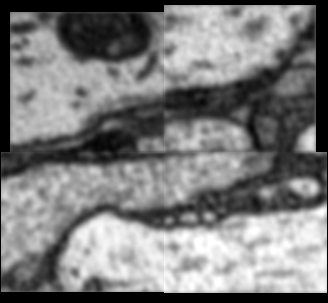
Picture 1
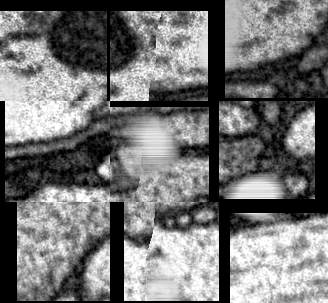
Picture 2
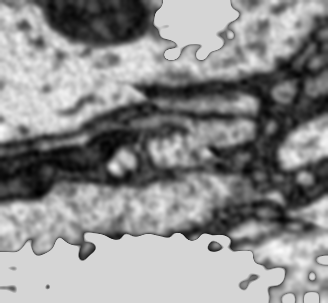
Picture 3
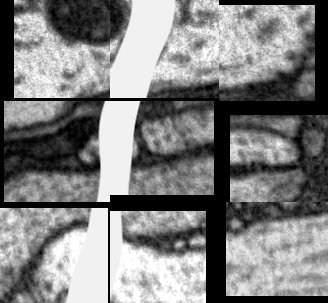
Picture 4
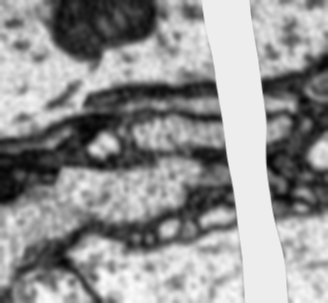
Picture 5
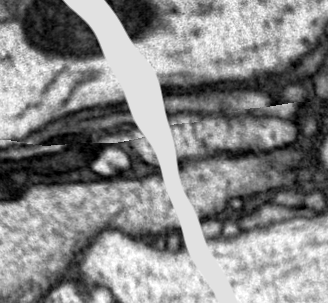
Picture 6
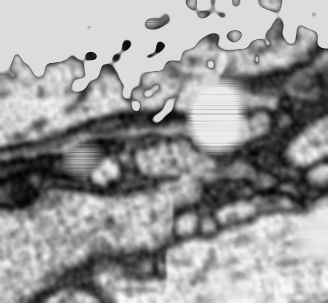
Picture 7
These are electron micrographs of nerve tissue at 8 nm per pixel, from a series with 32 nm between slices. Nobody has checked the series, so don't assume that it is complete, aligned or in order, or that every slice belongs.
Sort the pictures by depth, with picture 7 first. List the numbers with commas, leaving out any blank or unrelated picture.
7, 5, 3, 6, 2, 4, 1

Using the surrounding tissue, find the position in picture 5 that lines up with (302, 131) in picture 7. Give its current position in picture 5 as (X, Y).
(323, 136)

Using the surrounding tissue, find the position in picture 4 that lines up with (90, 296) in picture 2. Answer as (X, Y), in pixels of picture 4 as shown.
(49, 288)

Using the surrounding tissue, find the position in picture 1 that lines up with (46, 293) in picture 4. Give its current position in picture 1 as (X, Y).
(72, 279)

